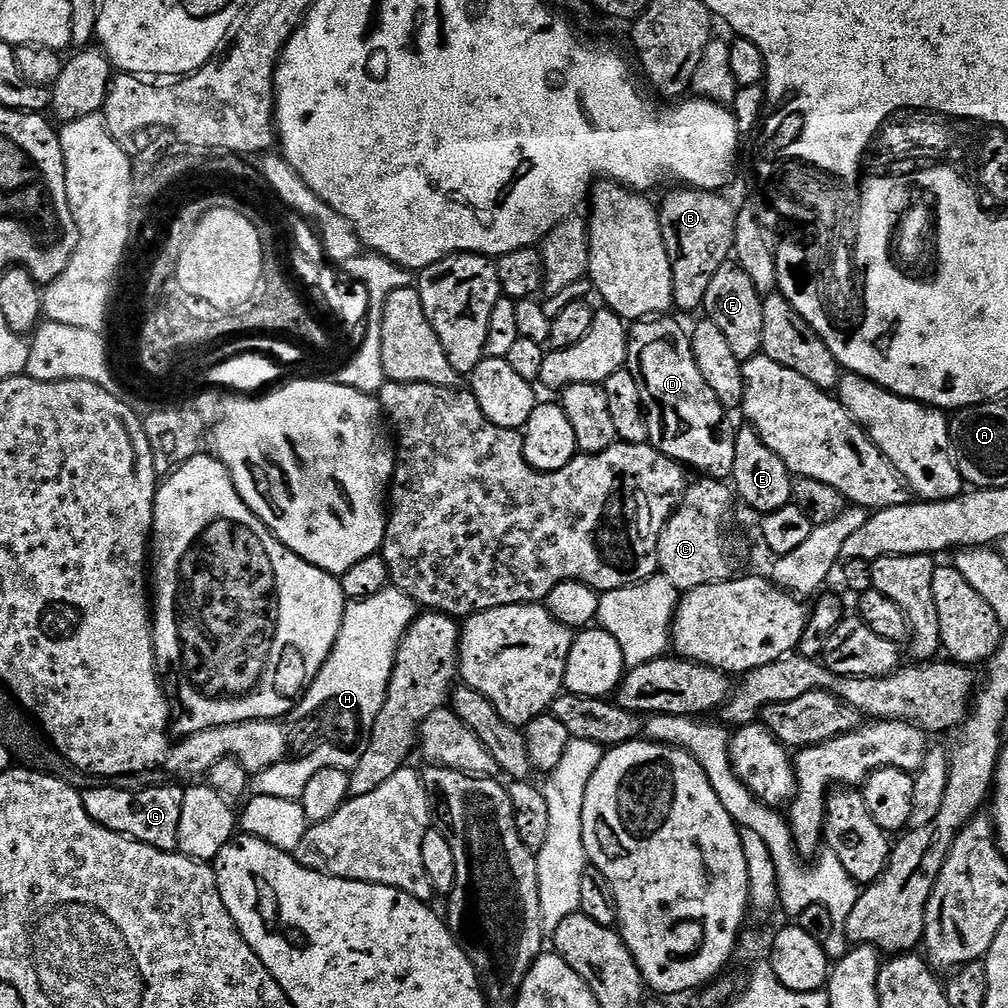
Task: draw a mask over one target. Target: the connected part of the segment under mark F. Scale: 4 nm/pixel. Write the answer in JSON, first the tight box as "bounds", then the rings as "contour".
{"bounds":[702,262,764,362],"contour":[[[729,262],[723,264],[718,270],[718,274],[714,274],[714,278],[710,278],[710,286],[706,290],[702,312],[706,319],[714,322],[714,326],[718,326],[718,330],[722,330],[722,335],[725,336],[730,350],[734,353],[734,358],[743,362],[761,355],[763,305],[764,297],[758,294],[758,290],[754,290],[754,282],[747,276],[746,270],[742,270],[735,262]]]}

